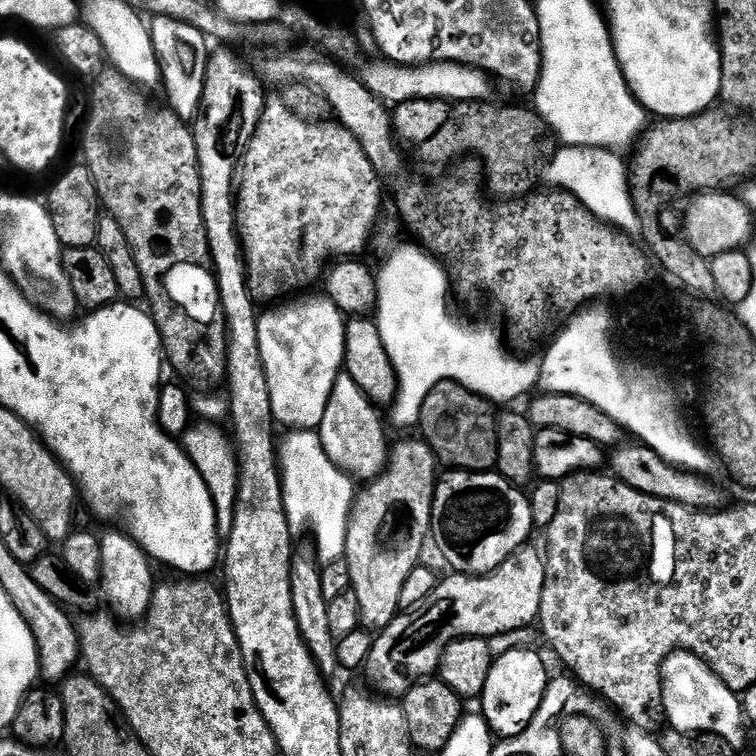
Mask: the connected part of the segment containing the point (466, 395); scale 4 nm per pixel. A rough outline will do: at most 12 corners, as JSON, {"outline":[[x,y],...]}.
{"outline":[[440,383],[418,430],[441,465],[480,470],[497,453],[493,405]]}

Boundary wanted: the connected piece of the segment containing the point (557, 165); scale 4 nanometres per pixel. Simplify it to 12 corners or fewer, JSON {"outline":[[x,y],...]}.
{"outline":[[565,145],[549,185],[621,230],[637,213],[619,153]]}

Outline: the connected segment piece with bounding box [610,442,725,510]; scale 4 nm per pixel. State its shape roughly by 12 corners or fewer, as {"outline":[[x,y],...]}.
{"outline":[[639,442],[617,447],[619,483],[697,510],[723,494],[695,471],[673,466]]}

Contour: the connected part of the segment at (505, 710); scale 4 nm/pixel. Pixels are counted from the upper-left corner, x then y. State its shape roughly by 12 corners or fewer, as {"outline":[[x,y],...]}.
{"outline":[[536,652],[491,661],[479,711],[497,737],[522,734],[548,692]]}

